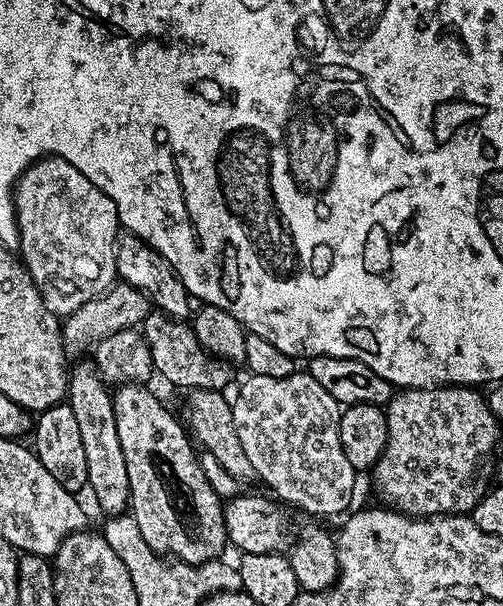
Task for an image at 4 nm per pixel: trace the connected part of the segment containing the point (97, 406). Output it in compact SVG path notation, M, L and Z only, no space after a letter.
M79 359L70 366L67 383L66 404L71 406L81 430L81 440L85 447L85 464L89 466L87 489L95 496L103 515L123 515L131 503L129 470L125 468L125 454L121 451L121 439L117 439L117 419L115 403L109 386L104 381L94 360Z

